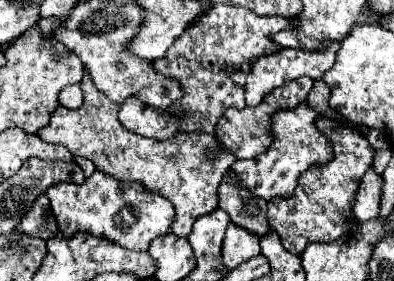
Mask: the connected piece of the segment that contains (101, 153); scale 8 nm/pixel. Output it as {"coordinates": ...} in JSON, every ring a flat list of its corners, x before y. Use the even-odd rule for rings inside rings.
{"coordinates":[[85,72,81,82,85,104,81,110,67,110,59,106,51,116,51,124,41,128,39,138,51,144,63,144,73,156,89,158,101,172,115,176,123,182,141,182,151,192,159,192,171,200,175,206,175,220,173,220,173,234,189,236,193,222,199,216,213,212,219,206,217,188,219,182,229,166,235,164,231,152,225,152,213,134,203,132,179,132,173,140,149,140,141,138,127,128,121,126,117,120,119,106,113,104,105,94,97,92,89,72],[209,150,209,152,207,152]]}

